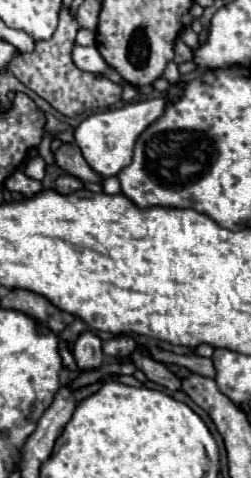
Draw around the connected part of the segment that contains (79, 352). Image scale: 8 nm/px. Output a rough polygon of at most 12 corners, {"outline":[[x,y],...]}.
{"outline":[[84,330],[74,344],[80,370],[98,368],[102,340]]}

